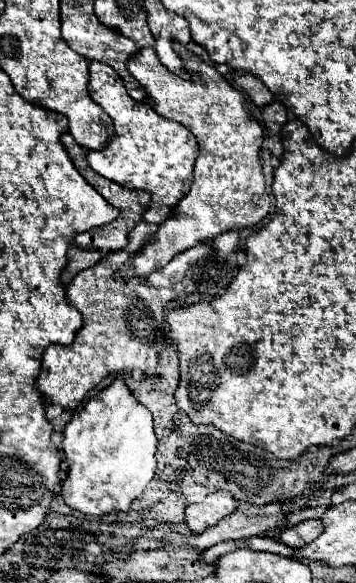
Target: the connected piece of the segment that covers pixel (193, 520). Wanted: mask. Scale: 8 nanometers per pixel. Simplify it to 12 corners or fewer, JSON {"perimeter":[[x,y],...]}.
{"perimeter":[[214,491],[186,507],[192,533],[216,525],[236,509],[228,491]]}

